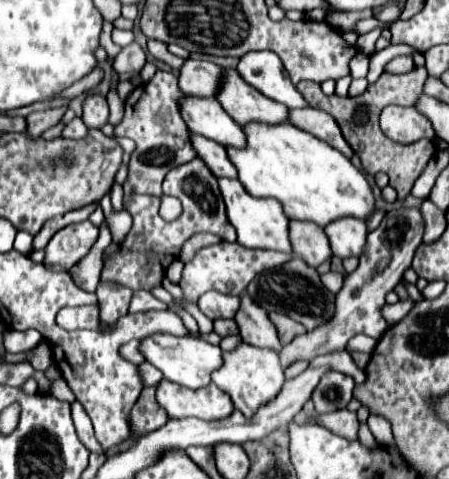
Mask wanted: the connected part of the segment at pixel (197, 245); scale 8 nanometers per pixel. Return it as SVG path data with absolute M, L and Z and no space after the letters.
M206 232L196 234L196 236L192 236L192 238L184 244L182 254L180 254L180 260L182 260L182 262L190 262L192 256L194 256L198 250L202 250L202 248L206 248L206 246L210 246L210 244L218 244L218 242L222 242L220 236L206 234Z

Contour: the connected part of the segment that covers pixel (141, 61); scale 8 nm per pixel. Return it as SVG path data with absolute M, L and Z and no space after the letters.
M132 44L122 48L122 52L114 58L112 66L116 72L128 72L130 80L134 82L144 64L146 64L146 52L138 44Z

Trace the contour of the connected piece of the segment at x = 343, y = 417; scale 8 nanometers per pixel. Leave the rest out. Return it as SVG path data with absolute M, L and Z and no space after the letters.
M308 402L302 410L300 416L312 416L320 426L328 428L332 434L336 436L342 436L346 440L356 440L358 438L358 418L354 412L350 410L340 410L340 412L330 412L330 414L318 414L312 406L312 402Z

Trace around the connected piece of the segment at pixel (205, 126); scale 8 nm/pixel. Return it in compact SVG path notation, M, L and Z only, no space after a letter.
M182 96L180 114L186 126L204 138L220 142L222 146L244 146L242 128L224 112L224 108L212 98L200 96Z

